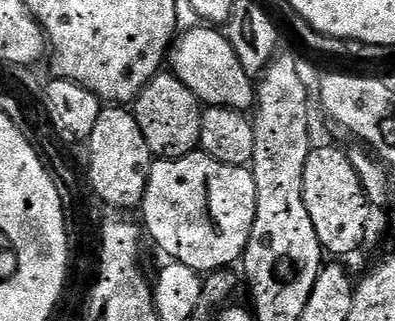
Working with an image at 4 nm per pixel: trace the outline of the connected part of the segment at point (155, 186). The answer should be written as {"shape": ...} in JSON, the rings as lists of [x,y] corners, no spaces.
{"shape":[[[195,151],[186,157],[171,157],[169,159],[158,159],[150,166],[150,174],[146,176],[146,193],[142,196],[140,206],[141,224],[144,226],[145,232],[167,253],[170,261],[178,261],[184,267],[192,267],[197,273],[207,275],[215,270],[225,269],[233,266],[235,263],[241,262],[242,253],[246,249],[248,243],[248,235],[252,235],[252,219],[256,219],[256,179],[253,172],[249,168],[241,165],[225,165],[216,159],[212,159],[206,153]]]}

